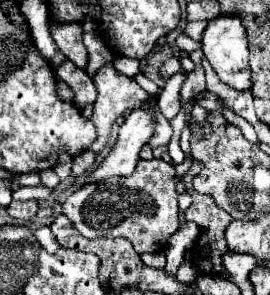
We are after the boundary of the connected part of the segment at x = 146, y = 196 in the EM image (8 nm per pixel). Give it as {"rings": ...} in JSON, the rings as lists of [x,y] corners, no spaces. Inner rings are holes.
{"rings":[[[163,159],[143,161],[129,177],[109,177],[99,185],[83,185],[63,203],[63,215],[75,225],[75,229],[87,237],[123,237],[131,241],[137,253],[163,251],[169,237],[179,229],[177,217],[177,193],[175,193],[175,167]]]}

